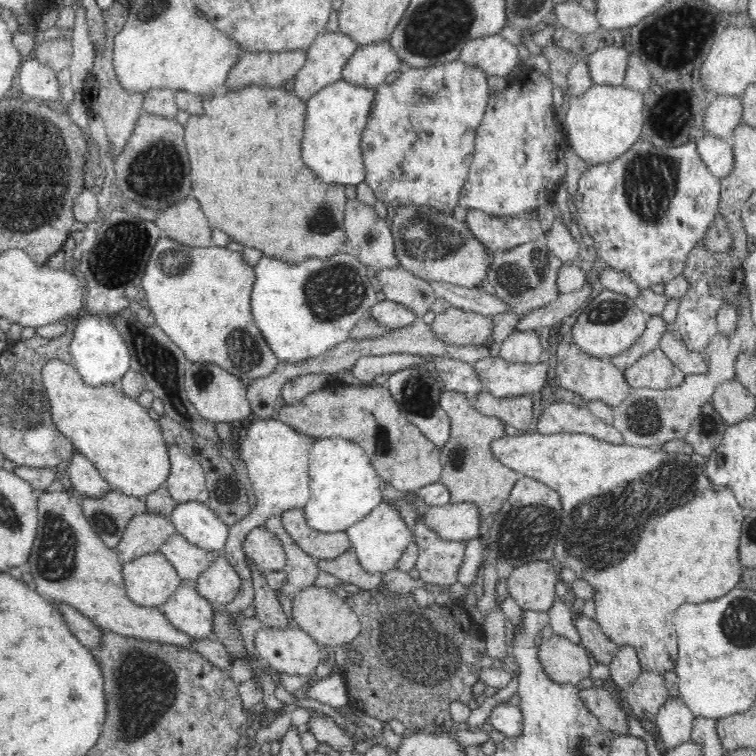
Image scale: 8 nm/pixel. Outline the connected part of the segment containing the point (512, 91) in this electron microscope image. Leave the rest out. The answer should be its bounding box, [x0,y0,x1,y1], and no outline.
[459,68,567,217]

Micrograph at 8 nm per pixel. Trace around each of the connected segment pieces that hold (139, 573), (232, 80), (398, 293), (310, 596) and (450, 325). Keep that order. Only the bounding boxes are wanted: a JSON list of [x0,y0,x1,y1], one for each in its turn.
[[122,551,182,608],[226,49,306,90],[375,266,437,319],[291,584,361,647],[430,306,494,346]]

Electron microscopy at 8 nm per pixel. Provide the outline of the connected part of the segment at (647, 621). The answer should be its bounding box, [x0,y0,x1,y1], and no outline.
[491,432,746,675]

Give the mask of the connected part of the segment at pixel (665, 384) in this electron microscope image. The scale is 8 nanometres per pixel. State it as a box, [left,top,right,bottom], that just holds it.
[624,348,686,389]

